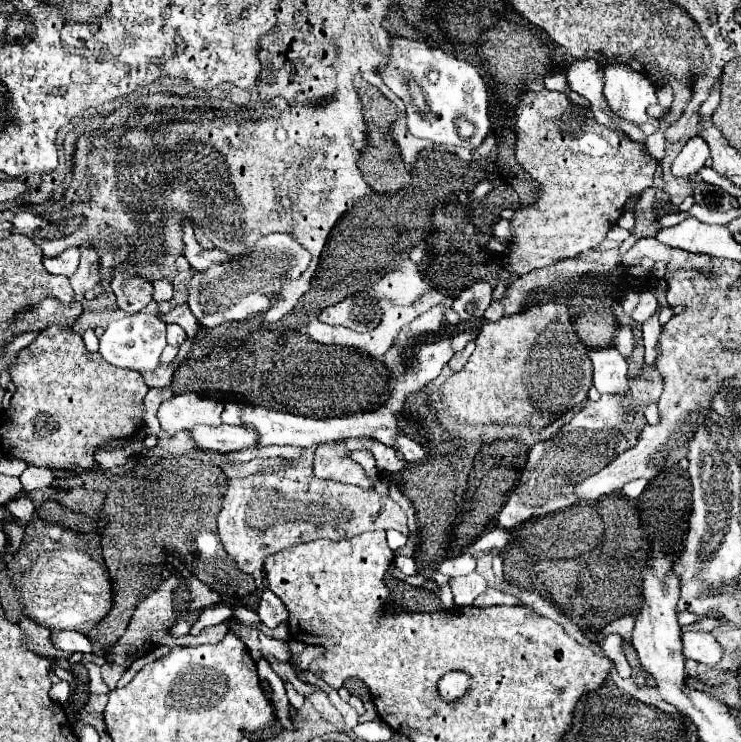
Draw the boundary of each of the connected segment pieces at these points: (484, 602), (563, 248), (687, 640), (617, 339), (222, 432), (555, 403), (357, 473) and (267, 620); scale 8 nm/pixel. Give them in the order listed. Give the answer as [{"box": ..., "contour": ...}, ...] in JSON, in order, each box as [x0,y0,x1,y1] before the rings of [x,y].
[{"box":[474,589,540,615],"contour":[[[486,589],[482,595],[478,595],[478,597],[474,599],[474,605],[476,605],[476,607],[488,607],[488,605],[518,605],[518,607],[528,609],[532,615],[540,615],[540,613],[538,613],[538,611],[534,611],[532,607],[524,605],[518,597],[506,595],[506,593],[496,591],[496,589]]]},{"box":[503,91,658,275],"contour":[[[558,91],[523,92],[512,119],[516,125],[516,161],[538,183],[538,199],[514,209],[514,217],[510,219],[512,243],[504,252],[503,263],[510,273],[526,275],[534,269],[554,265],[564,257],[598,247],[608,229],[616,225],[618,217],[624,213],[626,201],[654,183],[658,161],[644,151],[640,143],[598,123],[590,107],[580,107]]]},{"box":[682,633,724,665],"contour":[[[684,633],[682,641],[684,641],[684,657],[704,665],[716,665],[724,655],[722,647],[712,637],[712,633]]]},{"box":[612,325,634,357],"contour":[[[620,325],[618,331],[614,333],[614,339],[612,339],[614,347],[624,355],[628,357],[632,353],[632,347],[634,347],[634,337],[632,337],[632,329],[626,327],[626,325]]]},{"box":[190,425,258,453],"contour":[[[202,425],[202,427],[192,427],[190,433],[200,449],[222,451],[222,453],[244,449],[258,443],[254,431],[244,427],[232,427],[232,425],[218,425],[218,427]]]},{"box":[448,301,592,431],"contour":[[[544,301],[514,315],[502,317],[496,323],[484,323],[476,339],[476,351],[468,361],[470,365],[466,365],[464,371],[456,373],[454,379],[448,381],[448,411],[462,423],[472,425],[502,421],[524,423],[534,431],[540,431],[558,415],[580,405],[587,398],[592,385],[592,363],[588,359],[588,347],[582,345],[572,325],[570,309],[564,303]]]},{"box":[312,441,374,491],"contour":[[[344,441],[318,445],[312,467],[314,467],[314,475],[322,479],[358,485],[360,489],[366,489],[366,491],[374,487],[366,471],[354,459],[350,459],[350,451],[346,449]]]},{"box":[256,591,288,627],"contour":[[[264,591],[256,613],[266,627],[276,627],[288,619],[288,611],[286,611],[284,603],[272,591]]]}]

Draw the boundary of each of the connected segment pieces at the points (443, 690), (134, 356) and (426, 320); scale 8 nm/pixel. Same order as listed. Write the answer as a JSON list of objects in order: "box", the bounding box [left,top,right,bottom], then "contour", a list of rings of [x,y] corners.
[{"box":[438,671,470,701],"contour":[[[450,671],[438,681],[438,691],[444,701],[456,701],[470,687],[470,677],[464,671]]]},{"box":[100,313,166,371],"contour":[[[134,313],[122,319],[112,321],[106,327],[106,333],[100,337],[100,355],[122,369],[132,369],[132,371],[150,371],[156,369],[160,363],[160,355],[166,347],[166,323],[158,317],[158,315],[150,315],[150,313]]]},{"box":[414,295,452,335],"contour":[[[445,295],[445,303],[439,303],[425,313],[422,313],[416,323],[414,323],[414,335],[422,335],[422,333],[428,333],[428,331],[436,331],[443,326],[443,317],[445,317],[446,311],[450,308],[452,299]]]}]

